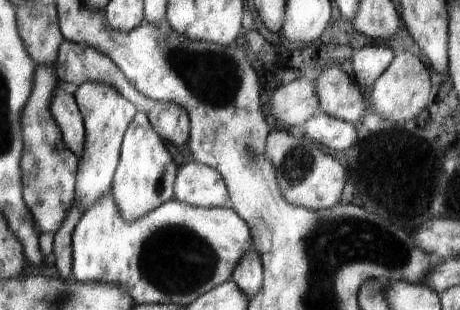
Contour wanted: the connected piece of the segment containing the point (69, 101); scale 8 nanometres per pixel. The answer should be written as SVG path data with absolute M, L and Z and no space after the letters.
M60 87L52 111L63 128L67 146L76 152L82 161L87 152L87 123L79 100L75 94Z

